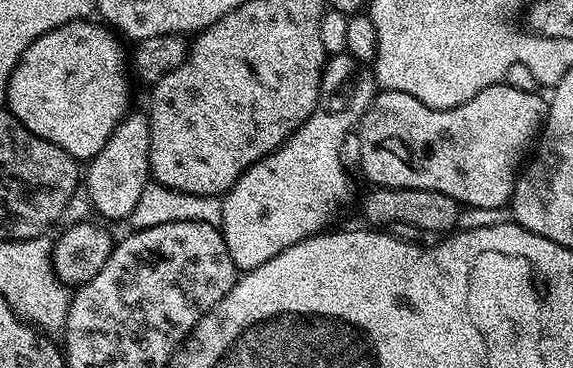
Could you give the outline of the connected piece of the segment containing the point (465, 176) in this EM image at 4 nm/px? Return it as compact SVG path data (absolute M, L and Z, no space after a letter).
M502 82L481 90L479 94L475 94L474 98L461 103L457 107L437 109L427 106L417 98L412 97L411 94L405 94L403 91L378 91L376 96L373 97L371 106L366 110L357 127L363 174L371 182L370 185L374 187L435 190L437 193L447 194L448 197L455 198L464 207L494 209L495 207L508 205L513 197L513 190L521 165L524 163L530 148L534 145L544 123L547 102L543 96L542 98L540 96L540 93L517 90L515 87L510 86L510 84Z

